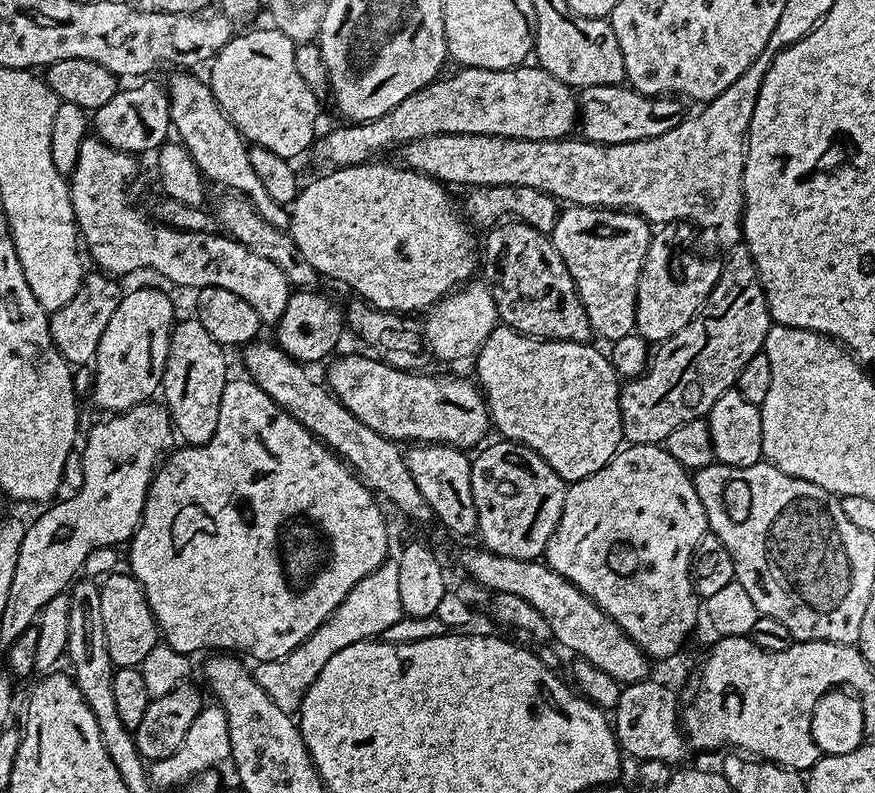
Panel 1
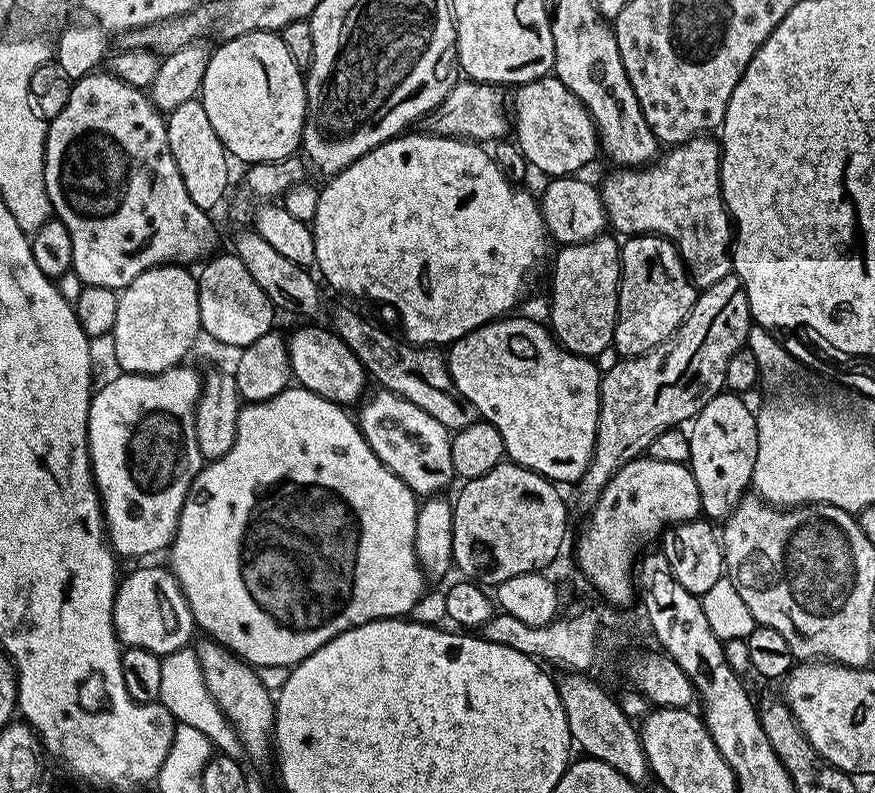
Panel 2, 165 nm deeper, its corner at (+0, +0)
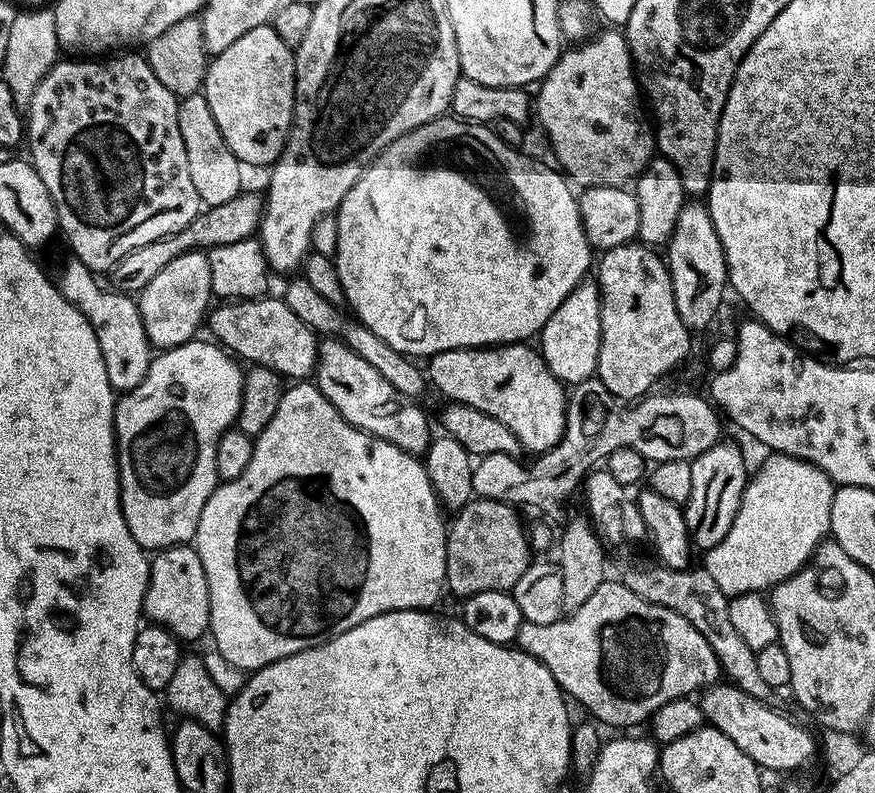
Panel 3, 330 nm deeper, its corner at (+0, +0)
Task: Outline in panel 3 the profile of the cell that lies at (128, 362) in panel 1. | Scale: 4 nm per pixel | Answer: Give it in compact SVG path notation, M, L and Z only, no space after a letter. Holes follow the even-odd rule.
M197 250L178 254L172 262L169 262L162 271L150 278L150 282L138 294L140 313L142 314L142 326L146 326L146 338L152 344L153 349L177 348L197 335L200 323L205 323L213 303L212 283L210 282L210 262L207 251Z

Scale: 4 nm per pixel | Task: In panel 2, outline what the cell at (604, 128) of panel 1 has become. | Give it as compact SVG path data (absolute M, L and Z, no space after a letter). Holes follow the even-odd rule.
M549 74L543 76L542 78L538 78L537 80L531 80L530 82L526 82L525 84L521 84L515 89L515 92L516 97L514 97L513 100L511 97L510 100L510 124L514 129L514 139L516 145L522 150L522 154L524 155L525 160L528 161L529 165L531 165L531 167L535 169L535 171L537 168L538 171L545 172L545 177L548 178L576 174L581 171L579 168L586 167L587 164L595 158L595 156L598 156L598 153L600 152L600 137L596 130L596 123L592 121L592 115L589 114L589 112L586 110L586 106L583 104L583 102L580 101L580 99L575 96L567 86L565 86L564 83L562 83L561 80L559 80L555 76L555 74Z

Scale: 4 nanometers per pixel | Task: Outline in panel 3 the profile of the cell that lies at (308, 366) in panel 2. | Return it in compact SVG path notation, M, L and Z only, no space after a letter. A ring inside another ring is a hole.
M268 299L217 303L210 312L212 332L217 336L213 337L233 357L241 361L249 360L249 365L269 368L282 378L293 376L293 381L303 381L316 371L317 333L308 328L306 322L302 322L302 318L298 318L298 314L294 314L294 310L284 304L283 299Z

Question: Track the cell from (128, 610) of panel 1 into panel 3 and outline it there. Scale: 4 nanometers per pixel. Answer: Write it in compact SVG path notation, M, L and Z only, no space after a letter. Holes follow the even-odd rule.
M175 544L173 548L157 551L151 557L148 570L148 589L144 595L143 615L148 616L153 625L165 628L177 640L187 642L196 640L200 635L209 631L208 619L210 618L210 594L206 582L206 570L202 570L202 558L198 558L195 547L188 544Z

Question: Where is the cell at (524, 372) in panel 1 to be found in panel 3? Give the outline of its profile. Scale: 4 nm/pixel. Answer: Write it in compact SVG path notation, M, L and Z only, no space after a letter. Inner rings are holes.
M517 342L482 348L455 348L431 357L426 376L448 402L474 406L490 418L498 418L518 438L525 453L550 451L564 434L568 398L561 384L546 366L544 357L531 343Z

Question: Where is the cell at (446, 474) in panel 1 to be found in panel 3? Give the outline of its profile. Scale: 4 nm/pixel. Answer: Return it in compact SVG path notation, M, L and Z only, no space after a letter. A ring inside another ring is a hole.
M324 338L319 341L318 351L316 354L316 371L314 373L314 383L324 397L335 406L338 414L346 418L355 428L360 428L363 432L369 432L371 436L382 438L394 446L398 446L403 452L413 454L423 454L428 451L429 444L434 439L434 431L428 425L428 416L419 408L417 401L413 397L402 394L370 366L370 362L365 362L350 346L346 346L344 341L339 338Z

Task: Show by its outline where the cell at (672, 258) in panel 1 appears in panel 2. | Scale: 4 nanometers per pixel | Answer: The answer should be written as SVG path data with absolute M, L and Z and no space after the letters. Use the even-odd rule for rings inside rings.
M632 234L625 240L628 241L620 244L622 259L620 293L618 294L618 318L612 346L620 354L644 356L657 344L663 344L665 339L671 337L674 330L680 327L682 321L688 316L689 307L696 302L698 289L692 283L692 278L688 275L687 268L684 267L684 259L671 240L655 234Z

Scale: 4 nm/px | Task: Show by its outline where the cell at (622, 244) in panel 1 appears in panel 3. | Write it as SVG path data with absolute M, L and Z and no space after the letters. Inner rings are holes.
M596 282L579 284L570 294L566 294L566 302L550 314L546 326L538 333L538 351L544 357L546 366L554 378L558 378L561 384L571 386L583 380L593 379L598 372L598 356L600 355L600 343L602 342L602 302L600 301L600 285Z

